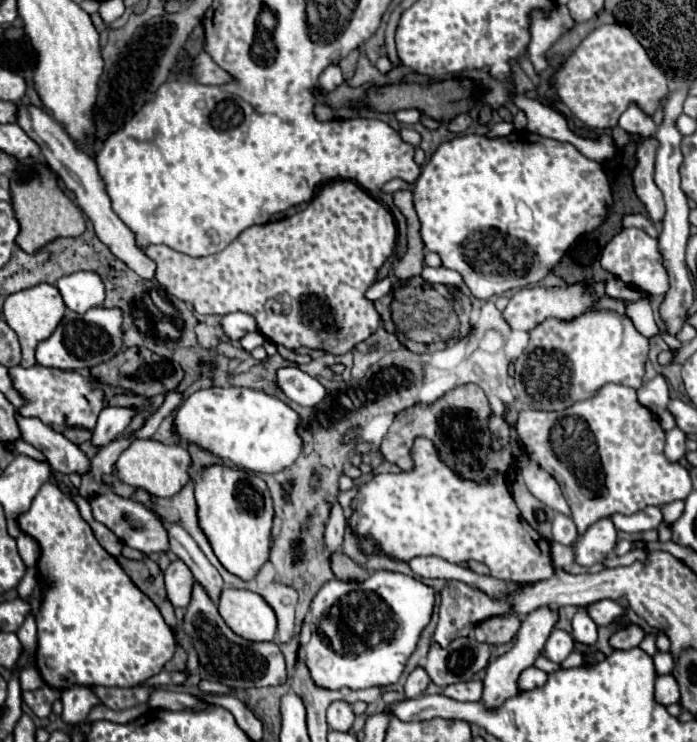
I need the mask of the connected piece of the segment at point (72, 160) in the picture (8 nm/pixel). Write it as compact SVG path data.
M21 104L21 120L17 120L17 124L27 132L29 138L33 138L41 146L47 164L57 172L57 176L63 180L67 190L71 190L75 194L75 202L81 206L81 210L93 222L93 228L95 228L95 234L99 236L99 240L103 244L107 244L111 248L111 252L119 260L123 260L131 270L135 270L141 278L151 280L153 278L153 260L149 260L145 256L145 252L135 246L133 232L129 232L129 228L113 212L111 200L109 200L107 190L105 190L105 182L101 180L101 174L97 170L95 160L87 152L77 150L71 136L51 116L47 116L41 108L35 108L35 106L29 108L29 106Z

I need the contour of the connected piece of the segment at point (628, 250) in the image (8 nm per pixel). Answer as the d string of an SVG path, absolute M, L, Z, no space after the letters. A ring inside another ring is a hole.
M625 228L621 230L603 250L601 266L609 270L613 276L621 278L629 286L649 294L649 296L665 296L669 290L669 274L663 264L663 256L659 252L659 242L639 228Z

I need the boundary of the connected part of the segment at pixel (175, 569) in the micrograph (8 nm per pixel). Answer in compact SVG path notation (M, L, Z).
M175 558L169 568L165 570L165 586L167 586L167 596L173 606L187 606L191 600L191 590L193 590L195 578L189 570L189 566Z

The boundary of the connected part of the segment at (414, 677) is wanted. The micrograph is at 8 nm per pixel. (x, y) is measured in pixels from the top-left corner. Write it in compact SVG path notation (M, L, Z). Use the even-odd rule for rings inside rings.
M415 668L415 670L409 674L407 682L405 682L405 696L403 696L403 698L409 700L409 698L421 696L421 694L425 692L425 688L427 688L429 682L431 682L431 680L429 680L427 672L425 672L423 668Z

